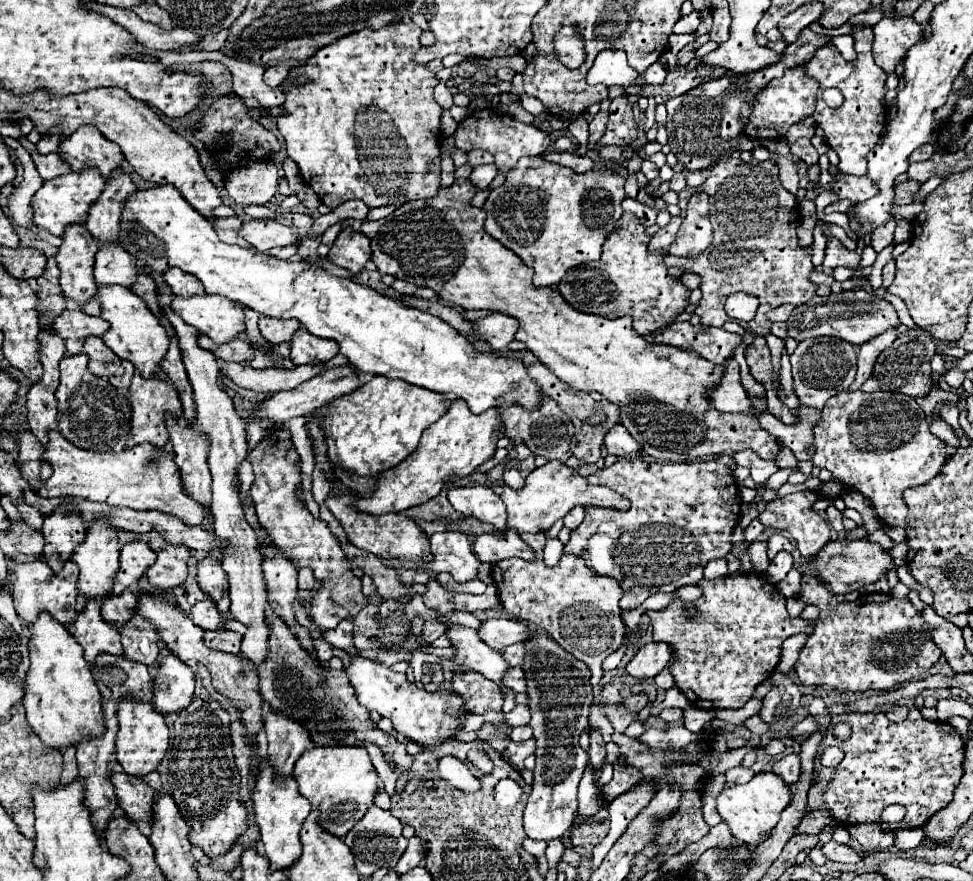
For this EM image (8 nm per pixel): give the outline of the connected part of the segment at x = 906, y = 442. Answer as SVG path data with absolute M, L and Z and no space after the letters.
M839 391L833 395L821 411L819 423L813 427L815 433L815 455L813 463L835 473L835 477L845 483L849 489L861 491L867 499L873 501L873 507L881 521L891 527L907 527L909 507L903 501L903 491L907 487L923 485L937 476L947 459L945 443L931 435L925 411L921 405L909 397L893 397L889 393L863 393L863 391Z

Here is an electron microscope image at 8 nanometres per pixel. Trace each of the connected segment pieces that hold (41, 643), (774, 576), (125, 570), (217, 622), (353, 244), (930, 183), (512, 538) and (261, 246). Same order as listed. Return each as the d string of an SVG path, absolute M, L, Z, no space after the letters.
M41 611L35 623L27 625L29 637L29 671L23 679L23 707L27 709L27 721L31 729L49 747L75 745L85 737L97 737L103 733L101 695L91 675L91 665L83 657L83 649L75 637L55 621L47 611Z
M781 551L781 553L777 553L777 555L771 559L771 565L769 565L769 569L767 569L767 577L769 577L773 583L779 583L779 581L789 573L791 567L793 567L793 557L791 557L791 553Z
M131 541L121 547L121 565L113 581L113 593L123 593L123 589L135 585L147 567L155 563L155 551L145 541Z
M205 599L203 603L195 603L195 607L191 611L191 619L199 627L213 629L213 631L227 631L225 625L229 621L229 617L223 617L221 611L217 609L217 603L213 603L211 599Z
M345 227L339 237L335 239L335 243L329 249L329 261L349 269L351 273L361 273L365 263L371 257L371 247L369 247L369 239L361 233L355 231L351 227Z
M931 177L925 183L921 185L919 192L915 197L915 201L923 201L926 196L931 193L934 189L937 188L938 185L942 183L942 179L940 177Z
M507 531L507 535L479 535L473 541L473 551L481 561L495 563L507 557L531 559L531 549L521 541L517 531Z
M253 219L243 223L241 227L241 237L249 241L257 251L269 251L277 245L297 245L299 235L295 233L293 227L281 225L275 219Z

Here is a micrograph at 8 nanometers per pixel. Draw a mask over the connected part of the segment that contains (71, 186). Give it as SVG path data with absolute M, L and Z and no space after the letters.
M87 167L83 171L71 171L71 173L55 177L55 179L43 181L41 189L31 199L33 223L37 227L47 229L53 235L61 237L63 229L69 223L85 223L87 221L87 207L99 197L99 191L103 191L103 177L95 167Z

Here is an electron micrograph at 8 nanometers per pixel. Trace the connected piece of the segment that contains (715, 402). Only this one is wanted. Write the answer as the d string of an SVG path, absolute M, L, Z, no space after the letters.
M731 361L727 365L727 371L723 375L721 385L711 393L711 407L715 407L717 411L729 411L729 413L747 413L751 415L753 403L751 397L747 395L747 391L743 389L741 381L739 381L739 365L737 361Z

